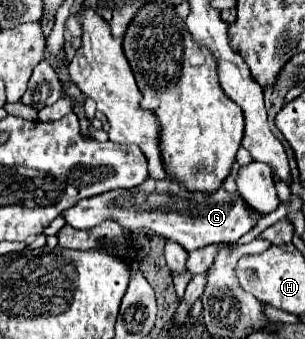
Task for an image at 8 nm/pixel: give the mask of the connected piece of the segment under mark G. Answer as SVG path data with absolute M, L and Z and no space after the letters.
M148 178L144 184L136 186L132 192L128 190L128 204L126 204L124 190L112 190L74 204L70 210L64 212L64 218L66 218L66 224L80 230L94 228L108 218L118 222L128 232L134 232L138 228L148 228L164 236L166 240L178 242L188 252L192 252L214 242L236 242L242 234L252 230L258 224L258 220L264 218L264 214L250 208L242 196L226 192L224 188L204 196L198 192L188 192L170 180Z

